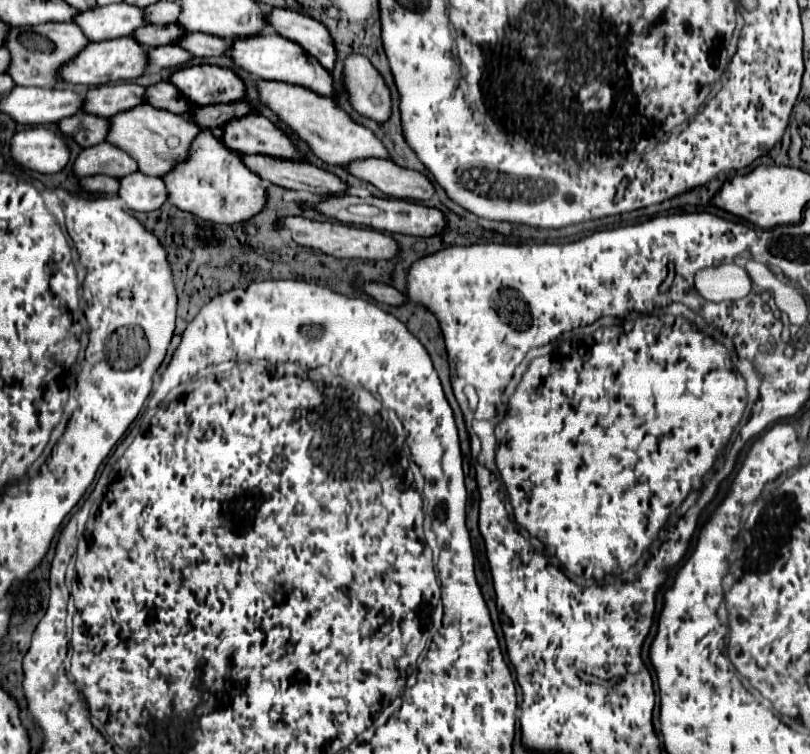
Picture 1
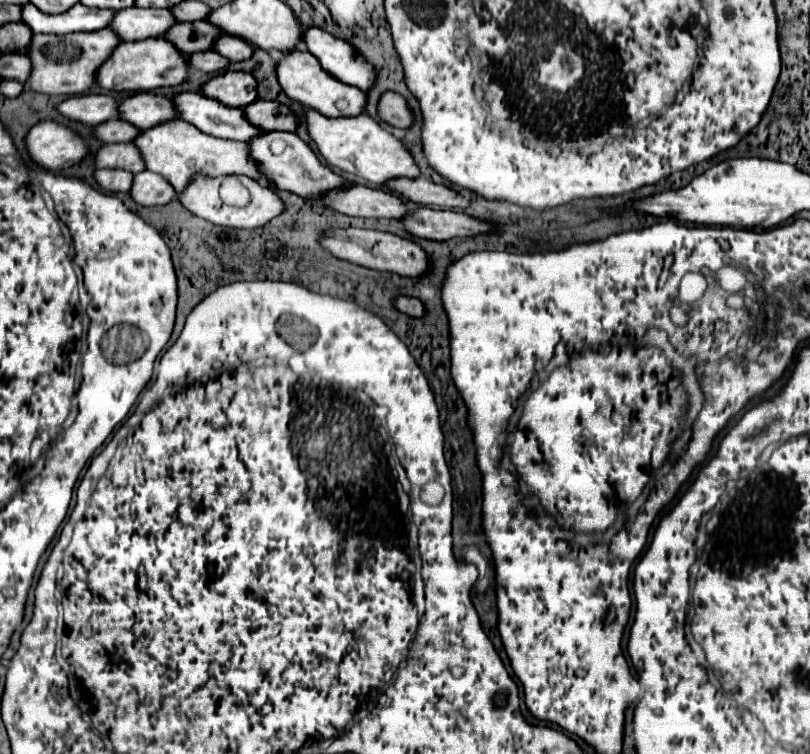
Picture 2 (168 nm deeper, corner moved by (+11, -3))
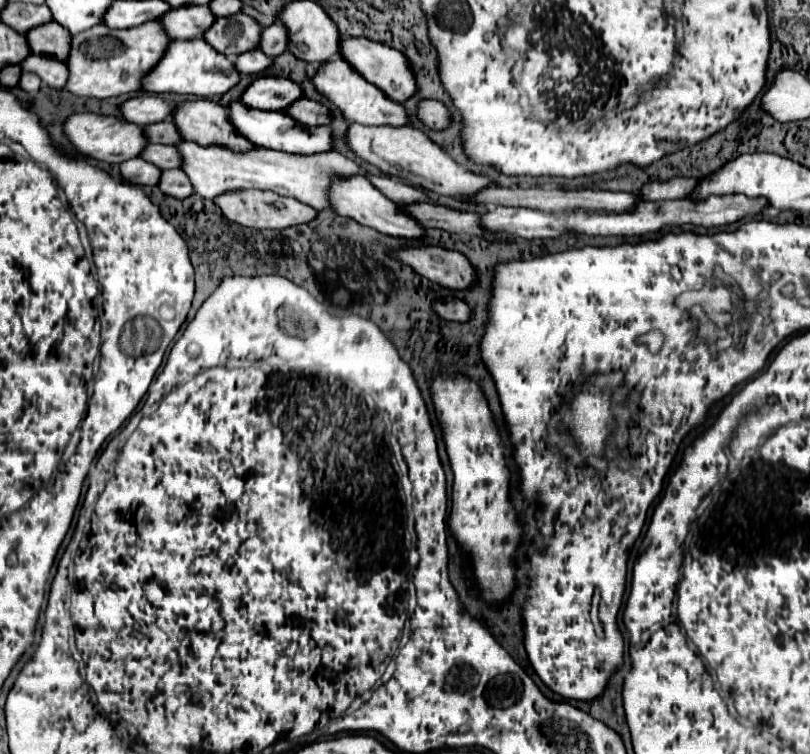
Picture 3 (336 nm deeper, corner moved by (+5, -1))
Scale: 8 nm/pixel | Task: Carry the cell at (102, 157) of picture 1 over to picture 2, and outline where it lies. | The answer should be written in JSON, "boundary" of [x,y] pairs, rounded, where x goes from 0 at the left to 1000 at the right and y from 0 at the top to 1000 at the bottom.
{"boundary":[[[130,191],[120,204],[120,223],[157,223],[172,231],[179,225],[179,212],[167,191]]]}

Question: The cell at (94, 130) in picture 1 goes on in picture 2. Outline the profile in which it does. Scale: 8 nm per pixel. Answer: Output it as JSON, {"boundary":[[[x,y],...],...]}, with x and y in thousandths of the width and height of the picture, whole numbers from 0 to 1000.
{"boundary":[[[137,159],[137,164],[117,167],[117,180],[127,188],[164,188],[174,178],[174,170],[159,164],[157,159]]]}

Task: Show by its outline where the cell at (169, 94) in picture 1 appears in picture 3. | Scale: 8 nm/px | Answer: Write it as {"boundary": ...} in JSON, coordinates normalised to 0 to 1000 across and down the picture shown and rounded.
{"boundary":[[[285,135],[280,141],[280,146],[283,146],[283,159],[288,162],[288,167],[293,167],[293,175],[300,183],[307,183],[315,194],[362,202],[362,204],[391,204],[391,202],[409,199],[409,170],[406,167],[381,170],[381,167],[367,164],[362,156],[357,156],[349,149],[312,146],[312,143],[305,143],[298,135]]]}

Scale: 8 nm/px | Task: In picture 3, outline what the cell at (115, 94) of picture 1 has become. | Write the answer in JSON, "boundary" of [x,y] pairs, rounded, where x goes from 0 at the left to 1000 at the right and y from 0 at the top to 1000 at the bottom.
{"boundary":[[[260,133],[221,135],[214,146],[214,164],[226,186],[238,186],[248,194],[275,191],[288,199],[310,199],[312,191],[298,183],[280,156],[280,146]]]}

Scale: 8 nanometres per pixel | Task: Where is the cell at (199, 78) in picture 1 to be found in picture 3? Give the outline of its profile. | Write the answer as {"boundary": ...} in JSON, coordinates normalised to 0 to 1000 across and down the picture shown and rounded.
{"boundary":[[[320,101],[298,125],[298,135],[320,146],[352,146],[359,135],[372,130],[372,119],[364,109],[344,101]]]}

